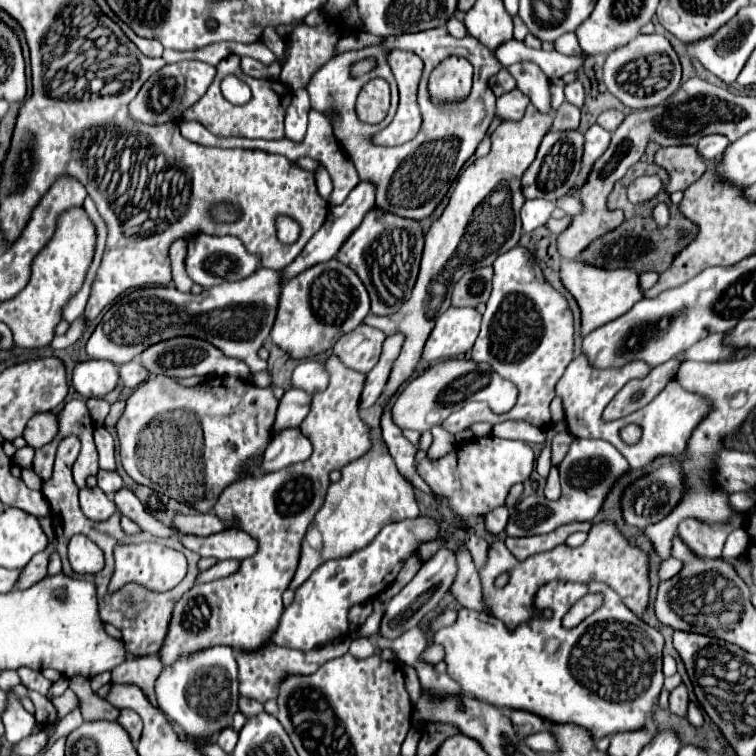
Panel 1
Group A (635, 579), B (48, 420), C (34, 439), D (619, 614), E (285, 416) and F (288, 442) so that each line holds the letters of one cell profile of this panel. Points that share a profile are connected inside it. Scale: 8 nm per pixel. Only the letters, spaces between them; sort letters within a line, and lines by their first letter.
A
B C
D
E
F

